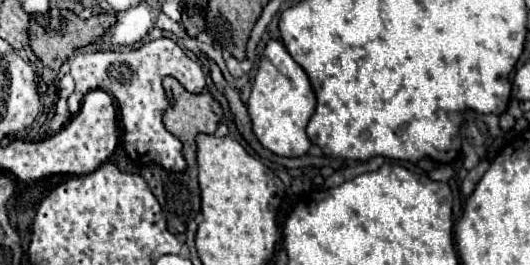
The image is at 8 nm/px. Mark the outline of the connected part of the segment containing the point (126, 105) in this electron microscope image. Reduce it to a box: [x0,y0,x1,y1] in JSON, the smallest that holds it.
[69,38,205,172]

